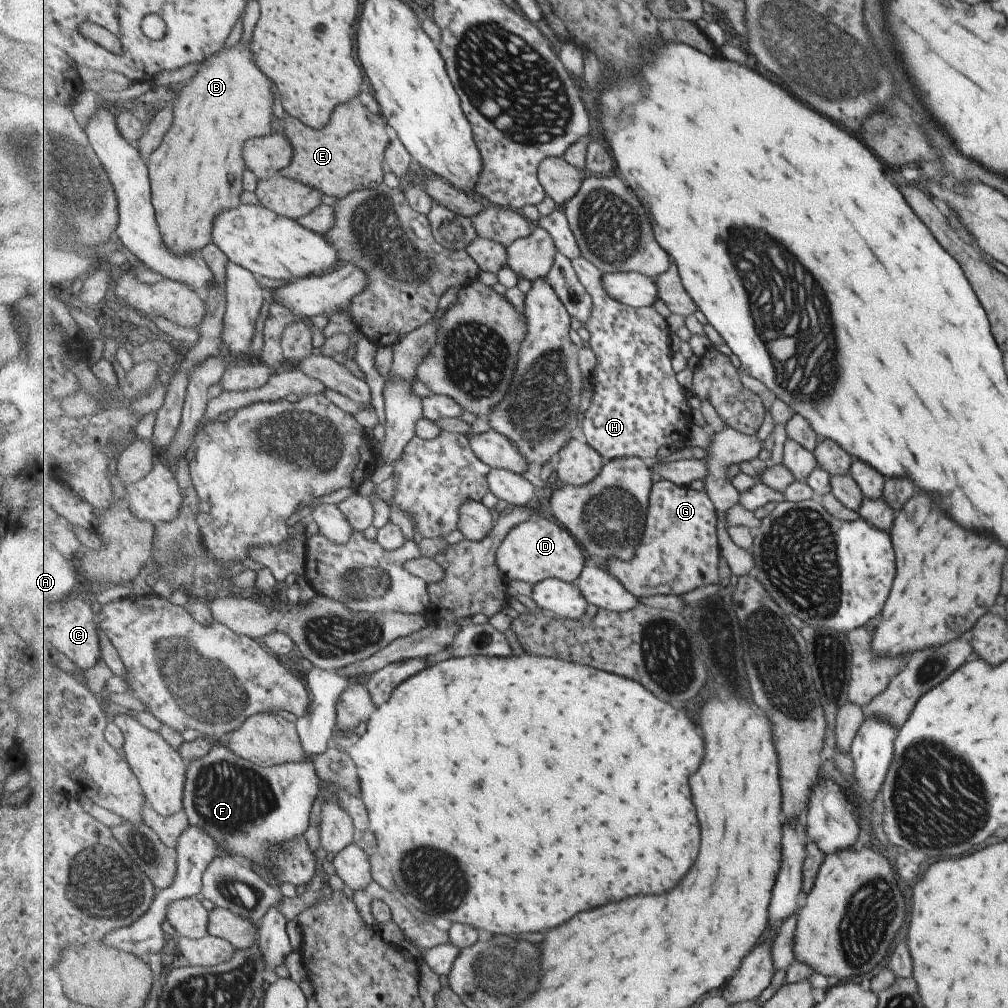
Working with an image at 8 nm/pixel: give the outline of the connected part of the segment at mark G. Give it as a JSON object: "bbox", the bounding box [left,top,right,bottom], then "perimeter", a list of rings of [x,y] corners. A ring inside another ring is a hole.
{"bbox":[604,479,722,599],"perimeter":[[[662,479],[652,487],[648,524],[636,558],[630,562],[612,559],[604,566],[637,599],[683,596],[701,586],[719,584],[722,558],[718,536],[720,526],[716,504],[705,490],[696,492],[693,488]]]}

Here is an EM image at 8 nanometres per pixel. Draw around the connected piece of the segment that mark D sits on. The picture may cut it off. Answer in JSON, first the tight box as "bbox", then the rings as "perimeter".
{"bbox":[496,517,586,586],"perimeter":[[[536,517],[513,528],[496,553],[496,564],[505,579],[535,586],[553,578],[575,582],[584,573],[586,558],[583,548],[565,528],[560,528],[558,522]]]}

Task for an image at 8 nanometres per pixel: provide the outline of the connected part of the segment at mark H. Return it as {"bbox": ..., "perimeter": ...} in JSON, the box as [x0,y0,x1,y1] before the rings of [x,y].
{"bbox":[573,257,693,462],"perimeter":[[[584,257],[574,259],[573,265],[579,281],[591,294],[594,310],[591,319],[585,324],[591,338],[590,348],[598,359],[591,388],[595,398],[584,414],[582,430],[588,443],[605,462],[621,458],[638,457],[645,462],[653,462],[659,448],[669,444],[677,444],[689,439],[689,432],[693,426],[691,406],[685,396],[685,390],[677,382],[677,374],[671,364],[671,332],[667,320],[655,308],[642,307],[635,309],[617,300],[612,300],[602,286],[601,273],[597,266],[588,262]]]}

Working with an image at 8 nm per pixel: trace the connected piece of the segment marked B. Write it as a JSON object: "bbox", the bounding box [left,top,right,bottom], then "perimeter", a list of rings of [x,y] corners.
{"bbox":[149,42,275,255],"perimeter":[[[237,42],[232,48],[224,49],[210,57],[198,68],[175,104],[175,120],[171,132],[165,136],[163,144],[151,154],[149,172],[152,202],[156,218],[164,239],[175,255],[187,255],[195,249],[207,247],[213,241],[212,231],[217,216],[227,208],[242,205],[244,173],[248,164],[244,158],[247,143],[274,132],[275,96],[272,80],[261,70],[252,52],[252,42]]]}

